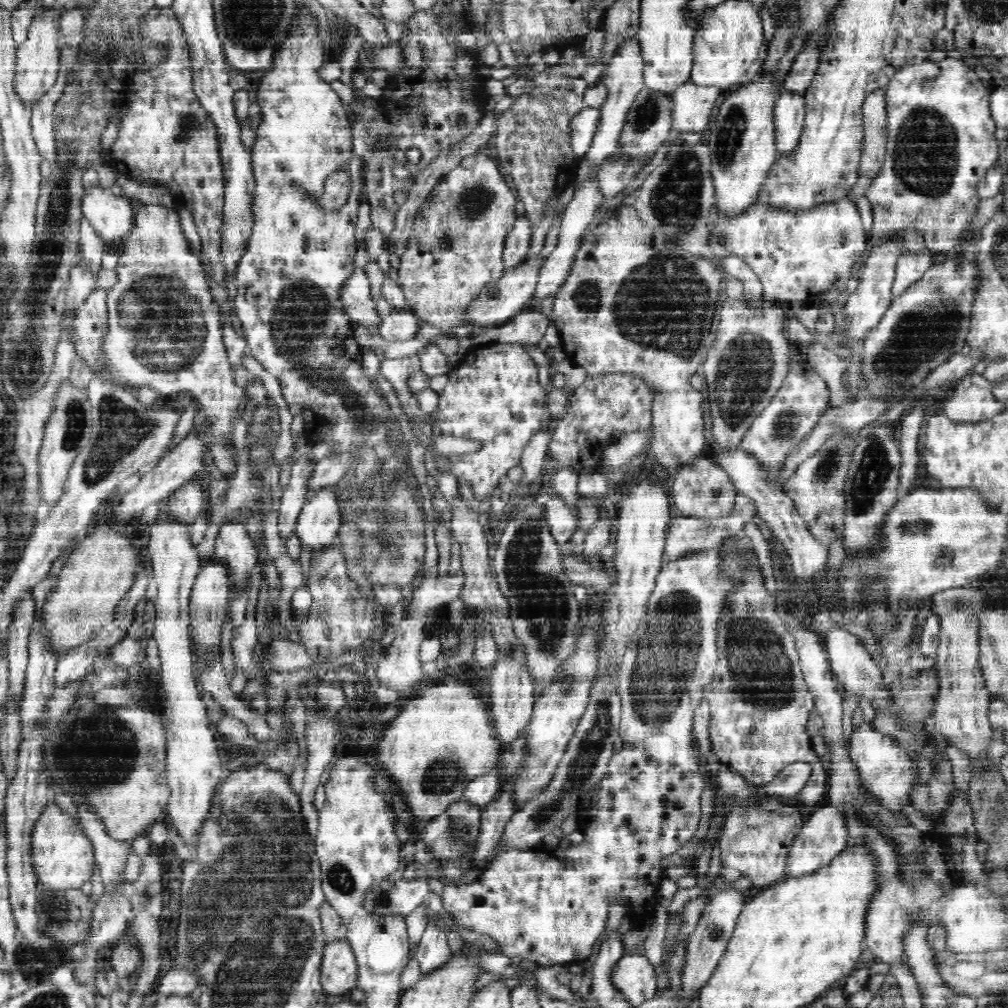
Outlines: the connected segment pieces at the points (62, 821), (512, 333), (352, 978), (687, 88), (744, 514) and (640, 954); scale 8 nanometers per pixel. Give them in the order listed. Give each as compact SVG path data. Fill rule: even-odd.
M50 798L50 802L30 830L30 867L36 877L36 888L44 893L80 888L92 875L94 862L90 839L79 828L75 819L64 813Z
M531 304L506 323L479 328L470 335L471 343L473 346L488 341L537 344L552 324L551 317L540 309L538 304Z
M339 940L326 944L323 949L319 978L322 991L327 996L343 996L356 988L357 967L349 943Z
M691 78L688 79L674 93L669 95L672 102L671 125L672 129L680 133L700 133L709 123L710 111L719 95L722 95L725 91L721 90L718 86L698 85Z
M740 492L734 500L734 507L726 516L716 518L672 517L667 525L664 560L676 559L676 556L688 550L702 550L708 546L718 546L722 540L744 533L746 524L757 521L756 501Z
M643 946L636 954L623 953L611 969L611 984L631 1007L646 1004L657 994L657 975L654 964L646 958Z

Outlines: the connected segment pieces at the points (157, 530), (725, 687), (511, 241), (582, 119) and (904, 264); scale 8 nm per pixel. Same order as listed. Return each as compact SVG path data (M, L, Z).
M156 523L148 526L147 532L151 535L147 550L152 558L152 581L147 586L146 598L155 605L155 618L153 626L153 638L159 646L159 656L161 657L161 681L162 692L166 695L166 705L164 708L164 718L166 718L166 774L170 791L165 815L172 819L172 829L176 830L185 843L194 846L198 828L208 812L210 806L210 794L216 782L224 774L223 765L220 760L220 738L215 731L215 727L208 718L208 711L204 700L200 696L199 681L197 676L197 664L194 658L193 644L190 636L190 615L189 602L192 585L196 576L204 563L196 557L194 547L188 541L188 531L186 526L176 523Z
M750 572L746 582L729 598L729 609L721 618L717 636L720 664L714 678L704 685L703 690L703 698L712 707L710 734L713 747L724 768L739 772L759 788L774 780L780 770L792 762L811 762L813 773L810 780L792 799L794 804L819 805L828 786L825 772L827 764L826 760L817 758L811 745L812 736L806 730L806 720L815 706L815 700L802 672L796 639L779 614L776 594L762 582L757 572Z
M525 216L517 218L512 224L502 248L502 264L506 270L517 267L526 258L532 232L530 221Z
M584 107L572 119L572 144L576 154L584 156L592 146L601 123L600 107Z
M925 248L917 252L904 250L895 264L895 276L892 282L892 296L900 296L908 286L920 280L932 264L932 252Z

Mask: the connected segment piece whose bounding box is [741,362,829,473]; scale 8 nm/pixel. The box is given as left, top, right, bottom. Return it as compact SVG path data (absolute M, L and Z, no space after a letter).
M808 362L793 366L774 398L771 398L760 414L756 414L756 418L741 441L742 447L746 453L754 453L756 457L760 457L768 472L772 473L777 465L786 459L789 451L813 430L819 422L826 402L829 402L828 389L818 373L808 365Z

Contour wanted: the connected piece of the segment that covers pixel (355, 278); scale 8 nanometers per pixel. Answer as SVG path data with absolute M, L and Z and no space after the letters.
M358 266L343 288L342 300L345 311L356 324L360 323L372 330L380 330L383 317L378 312L377 301L373 299L371 288L366 267Z

